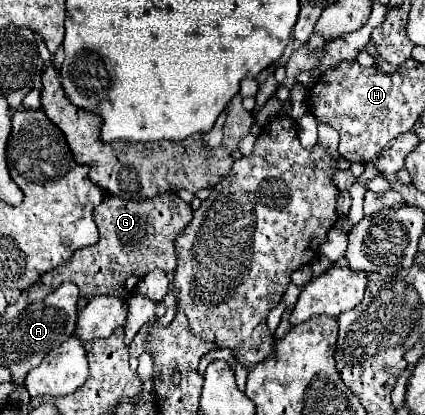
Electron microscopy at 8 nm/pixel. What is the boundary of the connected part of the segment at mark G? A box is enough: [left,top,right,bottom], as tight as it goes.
[41,194,190,300]

